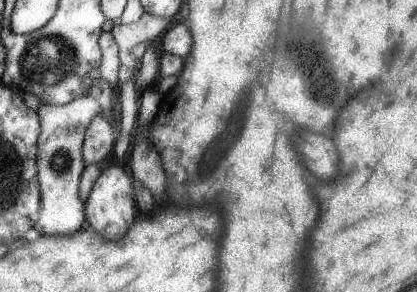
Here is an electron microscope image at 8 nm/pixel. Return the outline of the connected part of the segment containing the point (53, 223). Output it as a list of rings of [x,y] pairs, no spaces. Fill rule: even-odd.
[[[102,78],[94,80],[86,94],[70,100],[67,104],[41,104],[36,109],[41,124],[37,138],[37,183],[40,187],[41,210],[34,222],[35,236],[66,236],[74,234],[85,220],[85,206],[80,198],[78,186],[84,165],[80,156],[82,132],[92,121],[94,114],[110,109],[114,104],[114,92]],[[70,130],[76,130],[70,134]]]

